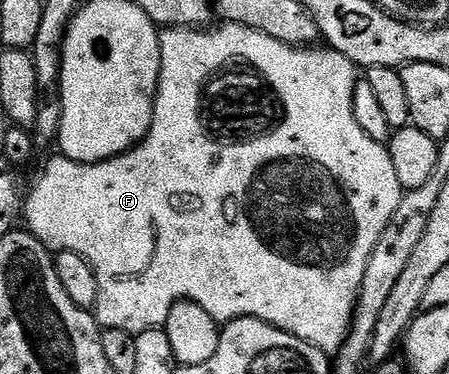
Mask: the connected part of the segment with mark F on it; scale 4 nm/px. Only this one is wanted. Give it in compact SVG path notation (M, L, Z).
M221 22L221 23L220 23L220 24L219 24L219 26L220 26L220 27L216 27L216 26L213 26L213 27L212 27L212 28L211 28L211 29L197 29L197 28L194 28L194 27L170 27L170 28L167 28L167 29L164 29L164 30L161 30L161 31L160 31L160 80L159 80L159 81L158 81L158 85L157 85L157 86L156 86L156 100L155 100L155 101L154 101L154 117L153 117L153 118L152 118L152 124L151 124L151 125L150 125L150 129L149 129L149 130L148 130L148 132L147 132L147 133L146 133L146 137L145 137L145 138L144 138L144 141L143 141L143 143L139 143L139 145L138 145L138 146L137 146L137 147L131 147L131 149L130 149L130 150L128 150L128 151L127 151L127 152L126 152L126 153L122 153L122 154L121 154L121 155L119 155L119 156L118 156L118 157L114 157L114 158L113 158L113 159L107 159L107 160L106 160L106 161L102 161L102 162L101 162L101 163L79 163L79 162L78 162L78 161L70 161L70 160L69 160L69 159L68 159L68 158L66 158L66 156L65 156L65 155L61 155L61 154L59 154L59 153L56 153L56 154L53 154L53 155L54 155L54 157L53 157L53 159L52 159L52 160L50 160L50 161L49 161L49 163L48 163L48 164L46 164L46 165L45 165L45 167L44 167L44 176L42 176L42 177L41 177L41 179L40 179L40 180L38 180L38 181L37 181L37 183L36 183L36 184L34 184L34 185L33 185L33 187L32 187L32 192L30 192L30 193L29 193L29 195L28 195L28 192L27 192L27 195L26 195L26 227L27 227L27 230L29 230L29 231L31 231L31 232L32 232L32 236L34 236L34 237L35 237L35 238L36 238L36 239L37 239L37 240L38 240L38 241L42 241L42 245L43 245L43 246L44 246L44 247L47 247L47 248L48 248L48 250L49 250L49 251L51 251L51 252L53 252L53 253L59 253L59 252L61 252L61 251L69 251L69 252L70 252L70 253L78 253L78 257L82 257L82 258L83 258L83 259L84 259L84 260L85 260L85 261L86 261L86 262L88 262L88 264L89 264L89 265L90 265L90 266L92 266L92 268L93 268L93 269L94 269L94 273L95 273L95 274L96 274L96 276L97 276L97 277L98 277L98 301L97 301L97 302L96 302L96 306L95 306L95 308L94 308L94 314L95 314L95 317L96 317L96 322L97 322L97 323L99 323L99 324L100 324L100 326L101 326L101 328L104 328L104 329L122 329L122 330L123 330L123 331L125 331L125 332L126 332L126 333L130 333L130 334L131 334L131 335L135 335L135 336L138 336L138 335L140 335L140 334L141 334L141 333L143 333L143 331L149 331L149 329L150 329L150 328L152 328L152 327L159 327L159 328L163 328L163 326L164 326L164 322L165 322L165 321L166 321L166 317L170 317L170 309L171 309L171 308L172 308L172 306L173 306L173 305L175 305L175 303L178 303L178 302L181 302L181 301L187 301L187 302L189 302L189 303L197 303L197 304L198 304L198 305L202 305L202 309L206 309L206 313L210 313L210 317L214 317L214 318L215 318L215 319L216 319L216 322L217 322L217 323L219 323L219 324L221 324L221 325L223 325L223 324L225 324L225 323L229 323L229 322L230 322L230 321L234 321L234 320L235 320L235 319L241 319L241 318L242 318L242 317L254 317L254 318L255 318L255 319L257 319L257 320L258 320L258 321L266 321L266 322L267 322L267 323L269 323L269 324L270 324L270 325L274 325L274 326L275 326L275 327L277 327L277 328L278 328L278 329L282 329L282 330L283 330L283 331L285 331L285 332L286 332L286 333L290 333L290 334L291 334L291 335L293 335L293 336L294 336L294 337L298 337L298 338L299 338L299 339L301 339L301 340L302 340L302 341L306 341L306 342L307 342L307 343L309 343L309 344L310 344L310 345L314 345L314 346L315 346L315 347L317 347L317 349L319 349L319 350L320 350L320 351L322 351L322 352L324 352L324 354L325 354L325 355L327 355L327 356L329 356L329 357L335 357L335 356L336 356L336 354L337 354L337 353L339 353L339 352L340 352L340 350L341 350L341 349L342 349L342 345L343 345L343 344L344 344L344 342L345 342L345 341L346 341L346 337L347 337L347 336L348 336L348 326L349 326L349 325L350 325L350 324L352 324L352 314L353 314L353 313L354 313L354 309L355 309L355 308L356 308L356 298L357 298L357 297L358 297L358 293L359 293L359 292L360 292L360 286L361 286L361 285L362 285L362 277L366 277L366 265L367 265L367 264L368 264L368 262L369 262L369 261L370 261L370 253L374 253L374 245L378 245L378 237L382 237L382 233L383 233L383 232L384 232L384 230L385 230L385 229L386 229L386 225L387 225L387 224L388 224L388 222L389 222L389 221L390 221L390 217L394 217L394 209L398 209L398 201L399 201L399 200L400 200L400 199L401 199L401 197L403 197L403 195L404 195L404 192L405 192L405 190L404 190L404 188L403 188L403 187L401 187L401 186L400 186L400 182L399 182L399 181L398 181L398 173L394 173L394 161L393 161L393 160L392 160L392 158L391 158L391 157L390 157L390 153L389 153L389 152L388 152L388 149L387 149L387 146L385 146L385 144L382 144L382 143L379 143L379 142L378 142L378 141L370 141L370 137L366 137L366 133L365 133L365 132L364 132L364 131L363 131L363 130L362 130L362 129L361 129L361 127L360 127L360 126L358 126L358 120L357 120L357 119L356 119L356 118L354 118L354 89L355 89L355 88L356 88L356 80L357 80L357 78L358 78L358 68L357 68L357 66L356 66L356 64L355 64L355 63L351 63L351 61L349 61L349 59L347 59L347 58L346 58L346 57L342 57L342 53L338 53L338 52L337 52L337 51L333 51L333 50L331 50L331 49L323 49L323 50L324 50L324 51L316 51L316 50L320 50L320 49L313 49L313 48L312 48L312 47L291 47L291 46L290 46L290 45L286 45L286 44L285 44L285 43L283 43L283 42L282 42L282 41L274 41L274 37L266 37L266 33L258 33L258 32L257 32L257 31L255 31L255 30L254 30L254 29L250 29L250 28L249 28L249 27L247 27L247 26L246 26L246 25L238 25L238 24L237 24L237 23L226 23L226 22Z

